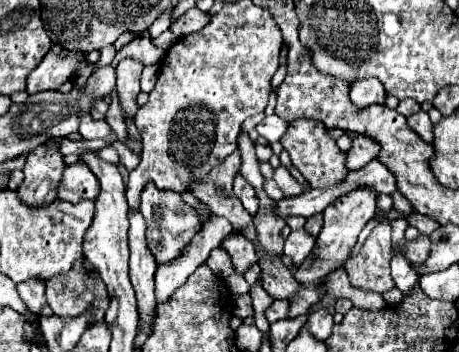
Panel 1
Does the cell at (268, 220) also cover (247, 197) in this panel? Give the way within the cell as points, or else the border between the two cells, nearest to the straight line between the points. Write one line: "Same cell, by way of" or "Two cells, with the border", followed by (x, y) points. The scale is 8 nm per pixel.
Two cells, with the border (253, 217), (255, 217), (255, 215), (257, 214), (259, 208), (259, 200), (255, 193), (256, 186)

